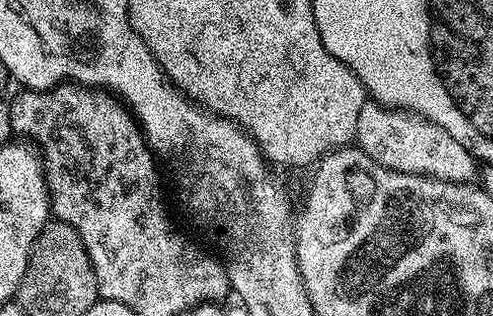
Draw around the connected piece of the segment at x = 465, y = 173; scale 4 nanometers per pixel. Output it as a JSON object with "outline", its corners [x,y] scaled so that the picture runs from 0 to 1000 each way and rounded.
{"outline":[[[746,323],[732,335],[732,361],[724,370],[724,424],[718,453],[738,481],[783,532],[795,532],[822,551],[846,551],[848,557],[876,557],[880,570],[909,570],[921,582],[951,582],[966,566],[968,509],[955,484],[919,437],[905,411],[895,411],[878,386],[870,386],[858,367],[846,367],[840,354],[819,354],[807,342],[785,342],[777,329]]]}

